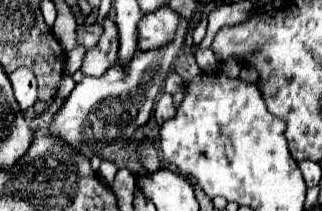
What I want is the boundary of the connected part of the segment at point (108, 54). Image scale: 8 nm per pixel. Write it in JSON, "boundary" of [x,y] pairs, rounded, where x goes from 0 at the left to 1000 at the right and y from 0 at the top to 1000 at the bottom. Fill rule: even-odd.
{"boundary":[[[335,81],[317,100],[317,128],[323,128],[323,156],[317,156],[304,213],[292,232],[280,232],[261,270],[261,308],[255,308],[261,355],[311,365],[366,280],[366,128]]]}

